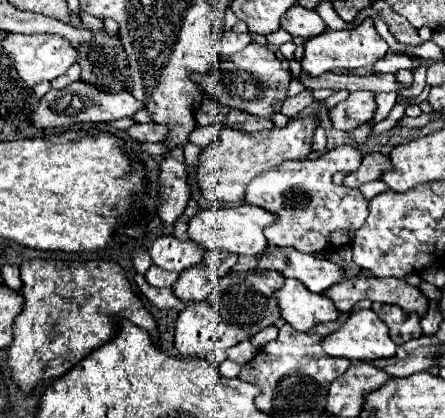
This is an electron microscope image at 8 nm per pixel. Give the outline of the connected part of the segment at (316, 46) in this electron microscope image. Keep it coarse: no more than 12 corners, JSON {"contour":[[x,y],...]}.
{"contour":[[370,18],[306,42],[310,76],[372,66],[388,54]]}

